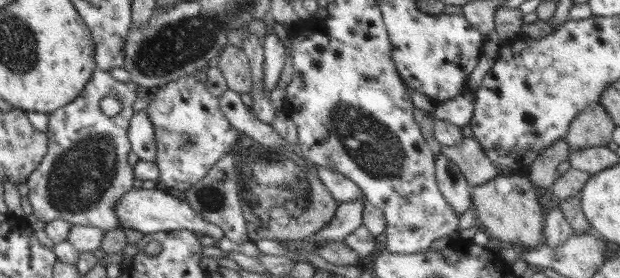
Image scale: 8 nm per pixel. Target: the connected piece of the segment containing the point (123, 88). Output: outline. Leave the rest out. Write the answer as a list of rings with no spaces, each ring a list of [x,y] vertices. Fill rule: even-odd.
[[[95,68],[79,97],[48,114],[46,156],[25,181],[33,215],[40,222],[62,220],[72,226],[96,227],[105,233],[120,228],[113,207],[135,180],[133,167],[128,164],[128,127],[135,115],[132,106],[137,89],[136,81],[116,81],[110,71]],[[108,96],[120,102],[121,111],[115,117],[107,117],[100,109],[100,101]]]

